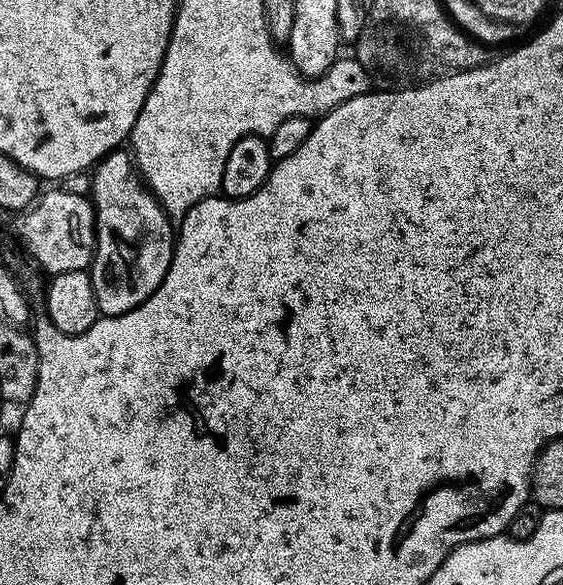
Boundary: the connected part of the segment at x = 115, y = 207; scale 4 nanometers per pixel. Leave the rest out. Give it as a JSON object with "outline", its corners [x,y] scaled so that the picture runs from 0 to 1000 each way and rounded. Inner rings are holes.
{"outline":[[[206,255],[176,274],[162,303],[158,338],[169,352],[169,439],[158,468],[165,501],[178,540],[220,538],[243,528],[290,485],[304,434],[311,431],[314,395],[224,256]]]}

